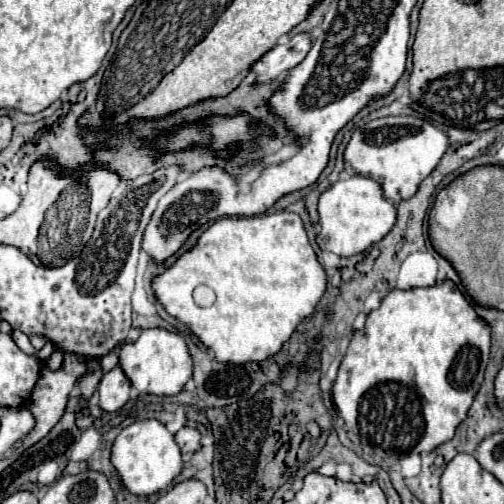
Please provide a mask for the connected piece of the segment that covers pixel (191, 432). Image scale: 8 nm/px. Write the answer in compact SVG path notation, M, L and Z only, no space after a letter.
M182 428L176 434L176 444L180 446L180 450L184 454L190 454L190 452L200 450L200 438L202 438L202 434L196 428Z

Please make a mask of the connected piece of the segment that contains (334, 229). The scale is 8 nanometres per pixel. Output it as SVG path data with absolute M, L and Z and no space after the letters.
M366 176L340 178L332 184L318 202L320 234L318 244L338 256L354 256L380 242L396 224L396 204L384 198L382 186Z

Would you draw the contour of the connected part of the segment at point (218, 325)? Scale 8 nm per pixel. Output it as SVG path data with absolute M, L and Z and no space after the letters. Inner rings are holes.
M274 212L250 218L220 218L200 238L198 244L180 256L172 268L154 278L154 294L168 314L184 322L216 356L218 362L262 362L276 352L292 336L296 326L308 318L326 292L326 270L308 240L302 218L294 212ZM196 286L212 286L216 302L210 308L194 304L192 292Z

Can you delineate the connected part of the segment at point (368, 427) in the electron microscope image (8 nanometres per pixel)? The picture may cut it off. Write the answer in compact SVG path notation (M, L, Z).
M446 280L446 282L436 284L432 288L414 288L414 290L408 290L408 292L390 290L390 294L382 300L380 308L368 314L364 330L354 332L354 336L352 336L352 340L348 344L348 350L346 350L346 354L342 358L340 372L338 372L338 378L336 378L334 388L332 388L332 400L336 404L338 418L342 418L342 422L346 424L346 430L350 434L360 438L360 446L362 446L362 450L366 454L382 454L386 458L386 456L402 456L402 454L410 454L410 452L414 452L414 454L430 452L436 446L448 442L454 436L456 426L466 418L468 408L472 406L474 396L478 394L478 388L480 388L480 384L484 380L488 354L490 354L490 326L474 312L474 308L466 302L462 292L456 290L454 282Z

